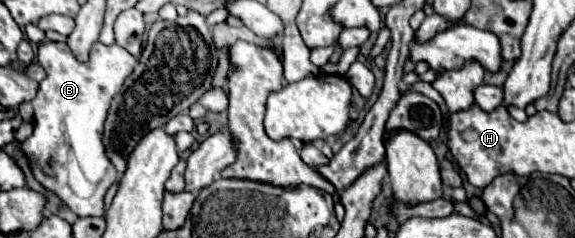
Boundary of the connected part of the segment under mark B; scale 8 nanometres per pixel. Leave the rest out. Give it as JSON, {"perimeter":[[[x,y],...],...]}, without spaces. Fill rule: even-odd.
{"perimeter":[[[45,41],[39,45],[37,59],[41,67],[45,69],[47,77],[41,81],[37,97],[31,101],[34,109],[34,130],[33,135],[23,141],[23,153],[33,159],[33,171],[37,181],[45,187],[55,191],[69,207],[75,211],[79,217],[105,217],[105,191],[109,189],[111,183],[119,181],[119,173],[109,165],[109,159],[105,157],[105,147],[101,141],[101,129],[111,105],[113,95],[121,89],[125,77],[135,69],[137,57],[133,57],[129,51],[121,49],[119,45],[101,45],[99,41],[93,45],[89,61],[79,63],[71,53],[65,43],[53,43]],[[73,161],[73,171],[79,171],[79,193],[75,193],[69,185],[69,163]]]}

